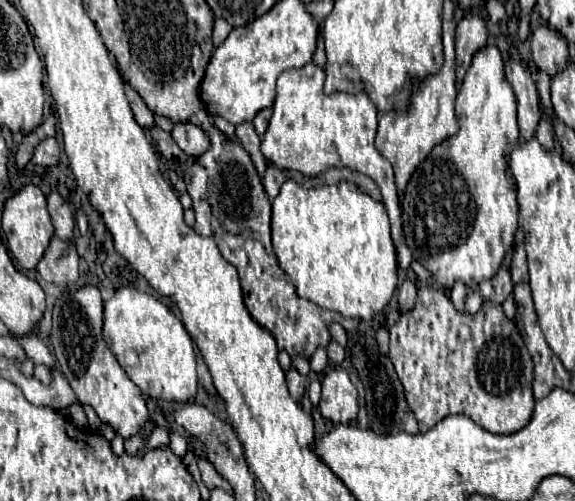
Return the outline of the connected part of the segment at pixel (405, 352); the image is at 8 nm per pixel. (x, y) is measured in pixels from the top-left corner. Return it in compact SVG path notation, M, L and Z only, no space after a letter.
M420 288L416 306L390 328L390 360L400 378L408 408L426 428L432 428L450 414L464 414L492 434L512 434L526 426L532 416L532 360L518 328L504 316L498 304L484 302L476 316L460 314L442 288Z

